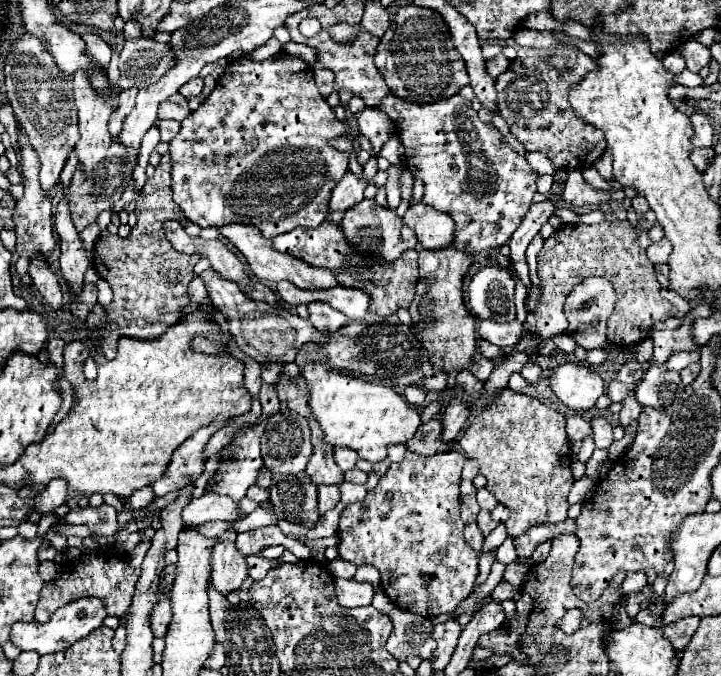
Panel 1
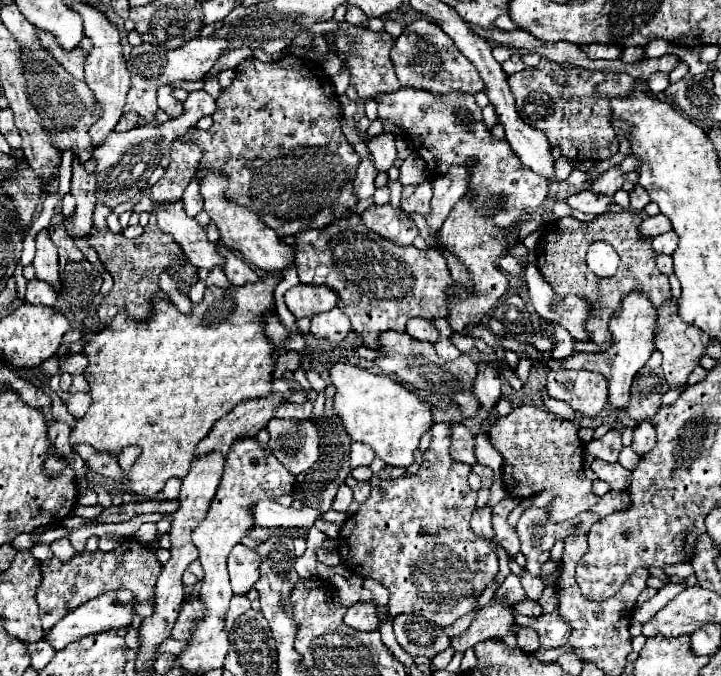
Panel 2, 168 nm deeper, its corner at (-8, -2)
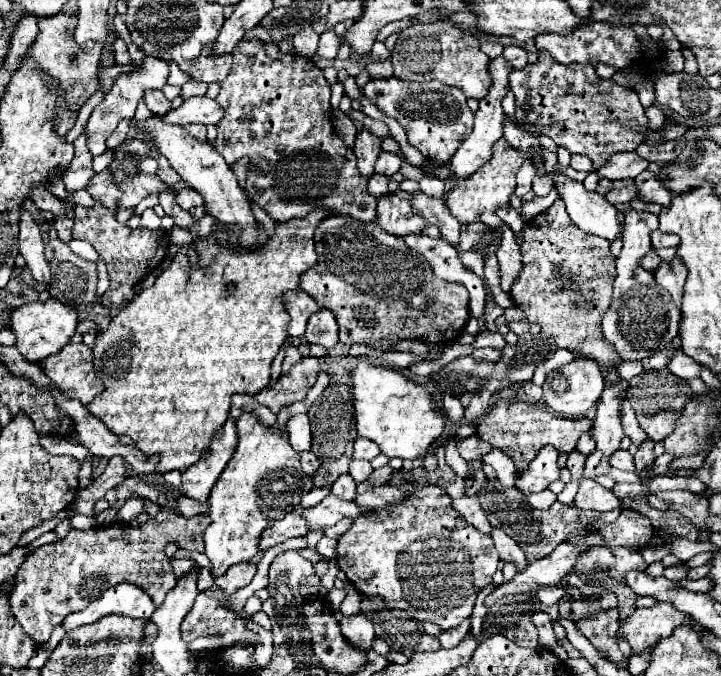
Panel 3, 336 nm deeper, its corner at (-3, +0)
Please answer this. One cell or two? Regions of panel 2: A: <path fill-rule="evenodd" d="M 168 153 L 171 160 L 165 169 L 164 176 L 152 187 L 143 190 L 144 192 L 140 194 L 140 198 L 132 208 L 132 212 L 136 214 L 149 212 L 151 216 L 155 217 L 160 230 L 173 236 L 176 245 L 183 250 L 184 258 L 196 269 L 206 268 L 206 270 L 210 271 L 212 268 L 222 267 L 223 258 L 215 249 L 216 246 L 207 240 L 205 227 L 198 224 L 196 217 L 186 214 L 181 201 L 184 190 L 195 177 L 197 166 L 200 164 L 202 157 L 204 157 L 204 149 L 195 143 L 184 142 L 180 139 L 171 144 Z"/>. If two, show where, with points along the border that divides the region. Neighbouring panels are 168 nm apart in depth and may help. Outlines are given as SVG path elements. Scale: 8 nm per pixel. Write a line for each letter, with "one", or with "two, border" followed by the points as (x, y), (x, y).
A: two, border (150, 188), (150, 192), (159, 201), (180, 200)

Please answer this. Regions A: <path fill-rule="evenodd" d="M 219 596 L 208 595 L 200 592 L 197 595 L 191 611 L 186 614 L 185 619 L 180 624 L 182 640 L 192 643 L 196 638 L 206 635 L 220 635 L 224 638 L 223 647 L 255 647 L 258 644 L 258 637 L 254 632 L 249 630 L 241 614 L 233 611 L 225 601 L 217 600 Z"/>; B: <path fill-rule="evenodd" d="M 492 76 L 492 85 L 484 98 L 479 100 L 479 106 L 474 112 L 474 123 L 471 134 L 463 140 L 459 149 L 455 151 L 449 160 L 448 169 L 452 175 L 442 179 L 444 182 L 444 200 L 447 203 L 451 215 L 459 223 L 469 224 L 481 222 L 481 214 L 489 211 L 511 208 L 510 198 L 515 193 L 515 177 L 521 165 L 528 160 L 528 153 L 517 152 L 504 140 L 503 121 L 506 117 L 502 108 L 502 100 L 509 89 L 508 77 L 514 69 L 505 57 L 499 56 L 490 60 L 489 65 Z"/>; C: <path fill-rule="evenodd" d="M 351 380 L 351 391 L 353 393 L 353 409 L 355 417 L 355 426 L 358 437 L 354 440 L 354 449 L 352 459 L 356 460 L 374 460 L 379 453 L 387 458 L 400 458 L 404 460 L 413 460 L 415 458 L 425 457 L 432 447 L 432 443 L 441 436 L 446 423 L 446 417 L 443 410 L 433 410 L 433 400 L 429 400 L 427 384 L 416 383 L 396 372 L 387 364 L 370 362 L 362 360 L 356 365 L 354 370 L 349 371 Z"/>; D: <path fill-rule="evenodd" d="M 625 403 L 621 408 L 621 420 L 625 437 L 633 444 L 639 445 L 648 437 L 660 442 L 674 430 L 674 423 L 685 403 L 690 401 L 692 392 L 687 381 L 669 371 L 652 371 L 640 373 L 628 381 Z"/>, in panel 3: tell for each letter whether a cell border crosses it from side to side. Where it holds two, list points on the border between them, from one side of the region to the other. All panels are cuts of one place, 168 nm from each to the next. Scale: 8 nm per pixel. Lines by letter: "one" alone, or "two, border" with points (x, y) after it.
A: one
B: two, border (502, 137), (491, 147), (490, 158), (457, 184), (444, 197)
C: two, border (358, 437), (371, 439), (378, 445), (381, 452)
D: two, border (625, 402), (627, 401), (634, 410), (638, 425), (647, 436)

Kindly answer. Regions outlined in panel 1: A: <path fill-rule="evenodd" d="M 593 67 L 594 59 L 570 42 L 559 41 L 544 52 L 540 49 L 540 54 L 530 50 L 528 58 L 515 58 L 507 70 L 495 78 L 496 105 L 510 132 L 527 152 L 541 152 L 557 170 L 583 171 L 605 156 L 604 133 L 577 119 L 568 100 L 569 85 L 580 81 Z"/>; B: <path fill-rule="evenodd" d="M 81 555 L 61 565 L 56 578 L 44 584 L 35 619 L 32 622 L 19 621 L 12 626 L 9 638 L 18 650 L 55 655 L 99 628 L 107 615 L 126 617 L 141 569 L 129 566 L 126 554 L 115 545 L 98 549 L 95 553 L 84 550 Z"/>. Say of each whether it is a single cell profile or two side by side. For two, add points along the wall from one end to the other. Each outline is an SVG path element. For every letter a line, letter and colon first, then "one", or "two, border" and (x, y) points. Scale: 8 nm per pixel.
A: one
B: two, border (107, 614), (100, 601), (91, 596), (66, 603), (45, 621), (40, 622), (35, 618)

